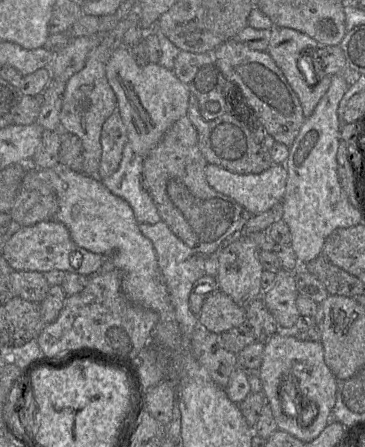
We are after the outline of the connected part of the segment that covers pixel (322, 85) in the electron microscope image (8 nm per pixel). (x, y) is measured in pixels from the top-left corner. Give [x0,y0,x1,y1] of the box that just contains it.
[267,27,332,118]

